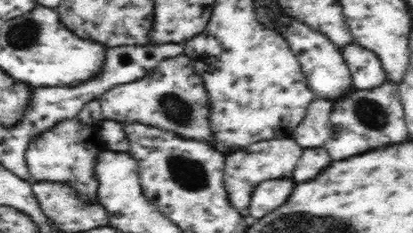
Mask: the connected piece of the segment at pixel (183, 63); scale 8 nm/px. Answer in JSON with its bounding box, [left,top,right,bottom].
[98,53,213,146]

